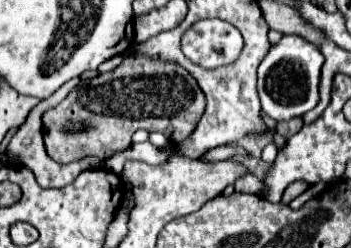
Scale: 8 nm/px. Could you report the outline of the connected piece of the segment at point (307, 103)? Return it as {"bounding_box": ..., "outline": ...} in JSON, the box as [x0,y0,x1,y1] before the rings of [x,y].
{"bounding_box":[258,33,324,121],"outline":[[[284,33],[282,39],[270,47],[264,61],[258,67],[258,93],[262,101],[262,111],[276,121],[302,117],[306,111],[318,105],[318,85],[320,69],[324,57],[320,49],[300,35]]]}

